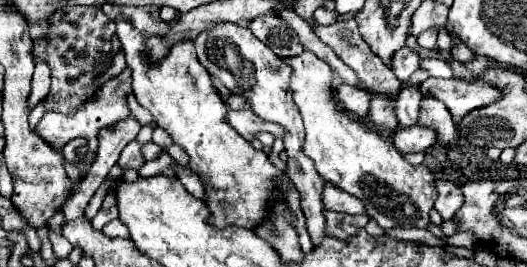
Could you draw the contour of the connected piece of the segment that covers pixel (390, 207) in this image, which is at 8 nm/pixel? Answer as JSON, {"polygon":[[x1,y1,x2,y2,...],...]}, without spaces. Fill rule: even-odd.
{"polygon":[[306,50,300,56,288,58,286,64,292,66,290,88,306,128,302,150,308,158,312,158,316,172,340,190,360,198,366,212,378,222,380,228,428,228,430,210,438,196,434,188,434,174,424,164,408,164,390,142,382,140,378,134,366,130,336,110,332,68,316,58,316,54],[404,202,412,202,412,216,402,214]]}

